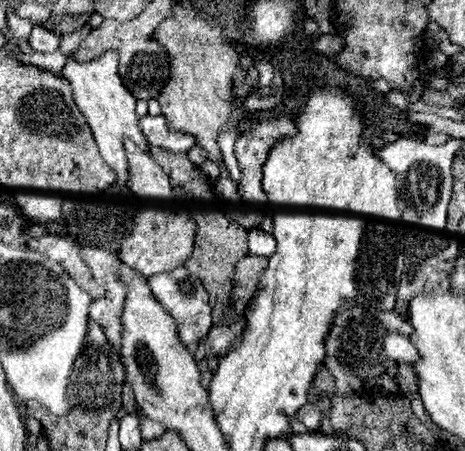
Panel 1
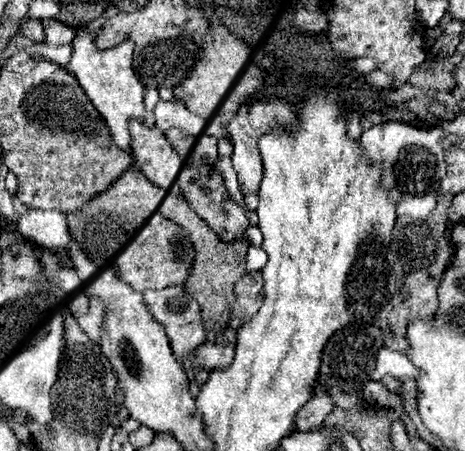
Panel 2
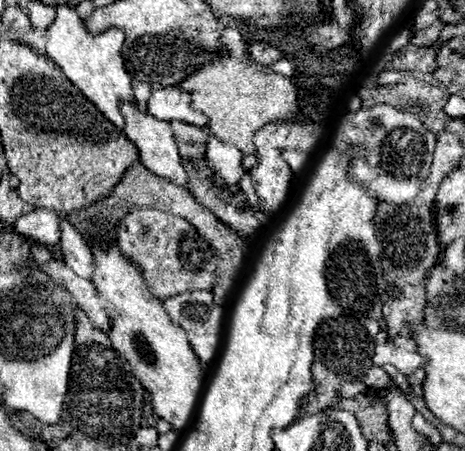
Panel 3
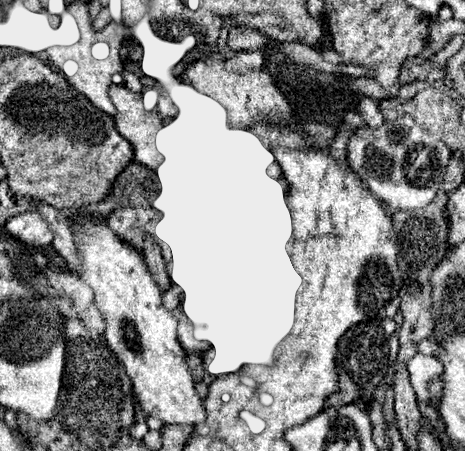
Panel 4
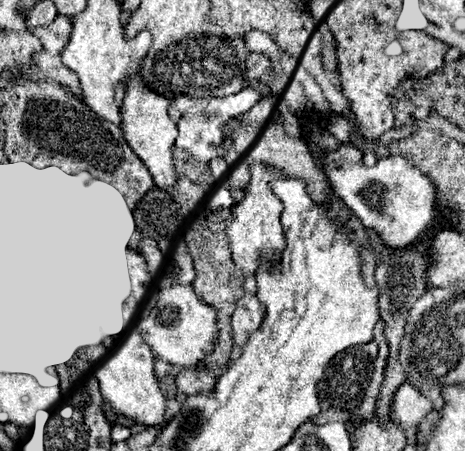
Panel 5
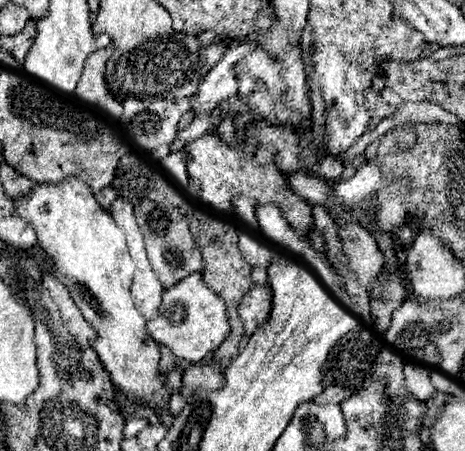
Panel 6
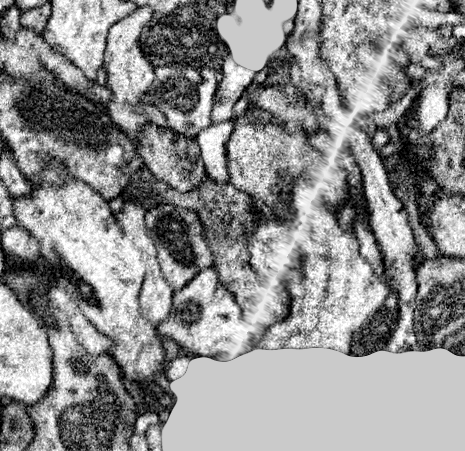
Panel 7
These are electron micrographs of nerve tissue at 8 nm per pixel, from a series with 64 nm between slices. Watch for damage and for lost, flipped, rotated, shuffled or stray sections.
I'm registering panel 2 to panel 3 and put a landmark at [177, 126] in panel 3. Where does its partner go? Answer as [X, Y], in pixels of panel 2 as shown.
[180, 134]

